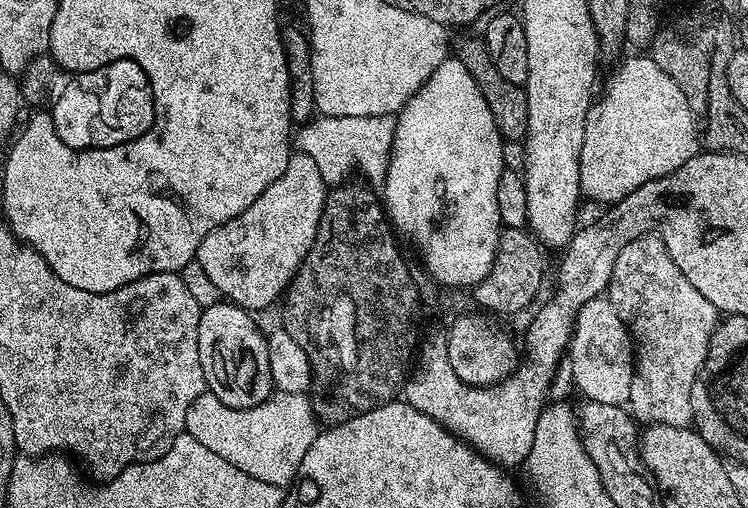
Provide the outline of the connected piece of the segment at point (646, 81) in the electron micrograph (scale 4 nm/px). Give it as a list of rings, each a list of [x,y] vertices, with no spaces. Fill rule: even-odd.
[[[651,55],[632,56],[629,60],[621,59],[616,73],[608,80],[604,93],[599,93],[592,109],[586,118],[586,130],[582,138],[582,154],[580,155],[580,190],[585,197],[597,200],[600,206],[611,206],[616,201],[626,198],[638,186],[651,180],[662,178],[682,162],[689,160],[698,151],[698,129],[696,117],[690,110],[690,102],[686,102],[686,94],[652,61]]]

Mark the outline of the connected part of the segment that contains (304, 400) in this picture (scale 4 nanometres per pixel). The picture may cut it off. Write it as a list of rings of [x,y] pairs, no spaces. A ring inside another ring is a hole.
[[[205,390],[186,410],[184,432],[198,438],[202,446],[226,458],[238,470],[266,482],[270,486],[287,489],[296,478],[296,471],[318,431],[312,401],[302,392],[277,391],[266,402],[253,408],[231,408],[214,393]]]

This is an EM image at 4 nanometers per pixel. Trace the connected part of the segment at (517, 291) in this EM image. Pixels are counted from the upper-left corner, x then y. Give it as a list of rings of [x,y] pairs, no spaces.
[[[504,228],[498,238],[494,266],[490,266],[490,274],[486,274],[486,278],[482,278],[482,282],[471,289],[470,296],[492,312],[520,312],[528,307],[531,309],[532,299],[539,294],[540,287],[544,284],[543,254],[545,255],[541,245],[531,231],[524,228]]]

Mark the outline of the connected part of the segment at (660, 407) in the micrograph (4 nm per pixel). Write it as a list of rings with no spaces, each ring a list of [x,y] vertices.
[[[645,234],[626,242],[614,262],[606,298],[618,310],[634,345],[630,411],[637,421],[687,428],[692,424],[690,390],[718,323],[716,307],[678,270],[659,236]]]

